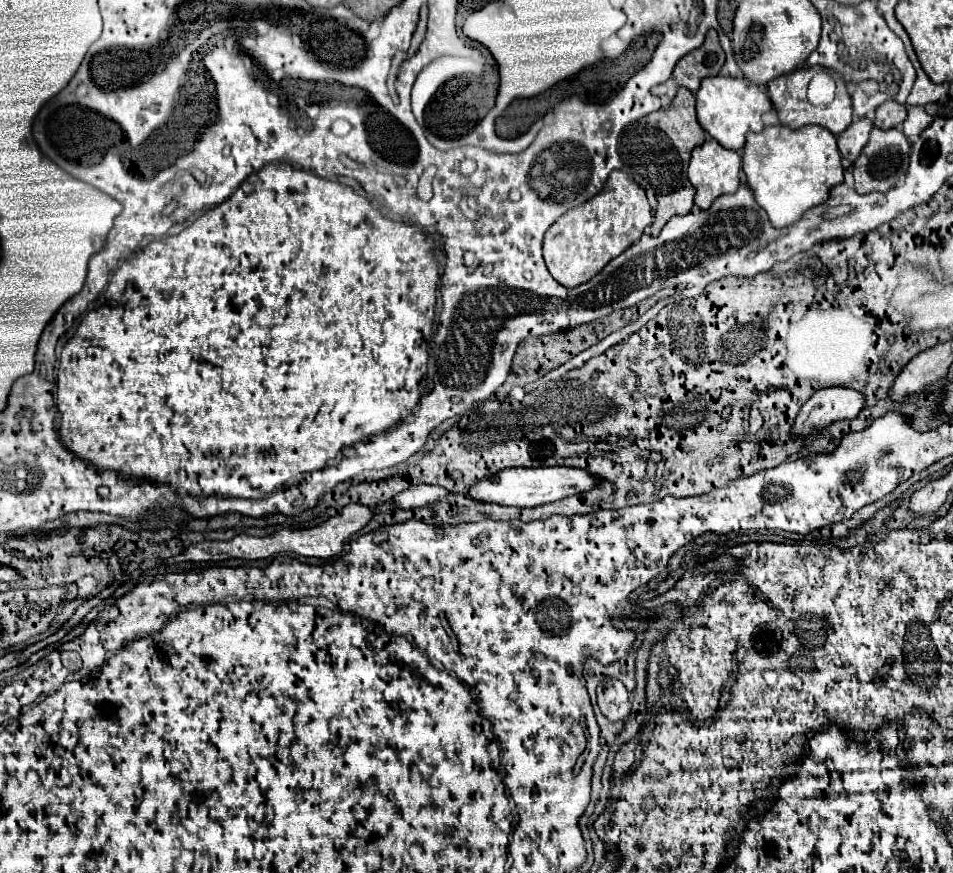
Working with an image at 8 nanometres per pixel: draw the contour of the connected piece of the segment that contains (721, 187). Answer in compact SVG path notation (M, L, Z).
M715 139L693 149L687 175L697 191L695 205L699 209L709 209L719 195L735 193L739 187L739 173L739 153L721 147Z

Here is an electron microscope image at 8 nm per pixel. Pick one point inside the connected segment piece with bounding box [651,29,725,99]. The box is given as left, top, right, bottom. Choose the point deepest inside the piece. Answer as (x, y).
(706, 61)

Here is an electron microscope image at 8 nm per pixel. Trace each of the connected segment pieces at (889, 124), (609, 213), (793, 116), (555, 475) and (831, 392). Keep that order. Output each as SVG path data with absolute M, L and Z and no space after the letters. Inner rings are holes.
M887 101L877 109L875 127L877 129L893 129L899 127L907 119L907 109L895 101Z
M611 171L611 175L609 175L609 179L607 179L607 183L605 183L601 193L591 197L581 207L575 207L569 213L561 215L549 227L549 231L545 233L545 239L543 239L543 261L547 265L547 271L563 287L571 289L571 287L583 285L593 275L597 275L611 259L619 257L627 247L631 247L635 241L639 241L639 237L643 235L643 229L647 225L651 225L651 221L653 221L653 213L651 213L647 197L645 197L645 191L627 173Z
M801 67L789 75L781 75L773 81L767 83L767 93L769 93L769 99L773 101L773 107L781 119L781 125L785 127L791 127L791 129L801 129L805 125L821 125L825 129L829 129L833 135L839 135L841 131L845 131L851 121L853 121L853 103L851 103L851 95L847 91L847 85L845 85L845 79L839 75L839 73L831 73L833 79L837 81L837 93L835 93L835 99L833 103L829 105L811 105L807 101L807 85L811 81L811 77L819 71L819 67Z
M513 467L503 469L495 477L481 479L473 483L467 491L467 497L473 501L483 503L497 503L497 505L515 505L515 507L537 507L545 503L553 503L577 493L583 493L585 489L591 489L597 483L595 477L585 473L583 469L573 467Z
M827 387L817 391L799 411L793 425L795 435L809 435L817 427L833 421L853 419L865 407L865 395L847 387Z

